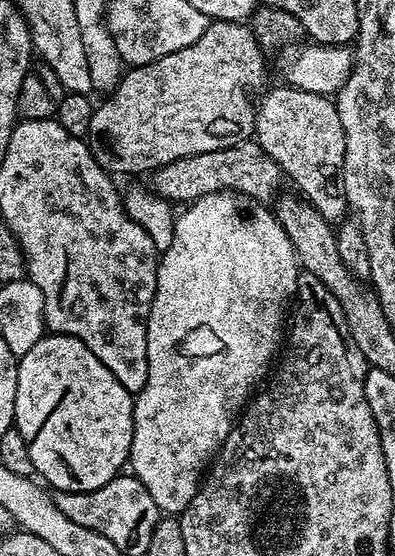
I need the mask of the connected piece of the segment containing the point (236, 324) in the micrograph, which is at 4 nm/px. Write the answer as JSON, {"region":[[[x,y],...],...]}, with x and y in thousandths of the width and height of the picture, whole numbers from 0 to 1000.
{"region":[[[580,344],[575,347],[534,347],[519,354],[506,354],[501,360],[484,363],[468,376],[476,378],[446,390],[441,437],[430,437],[430,444],[413,450],[400,462],[395,529],[390,531],[390,545],[380,559],[375,594],[370,595],[375,665],[370,667],[370,689],[359,696],[359,703],[342,709],[334,723],[339,782],[334,784],[334,802],[324,813],[332,856],[347,858],[359,869],[359,876],[370,876],[370,883],[380,883],[380,897],[390,897],[390,905],[403,912],[408,924],[415,926],[463,923],[481,905],[481,897],[491,897],[491,890],[506,879],[511,853],[529,842],[532,831],[547,817],[554,815],[557,804],[577,786],[577,777],[587,773],[603,745],[628,727],[651,694],[681,676],[684,658],[711,626],[714,601],[724,592],[719,554],[727,549],[732,554],[734,543],[749,532],[749,500],[754,496],[754,471],[744,444],[734,437],[724,415],[709,406],[709,397],[699,392],[696,381],[676,367],[651,365],[630,354],[613,353],[610,347]]]}

